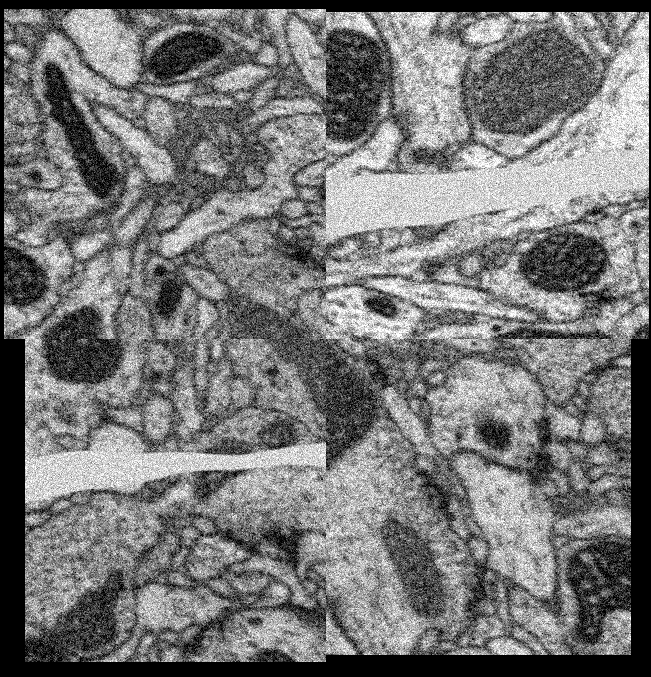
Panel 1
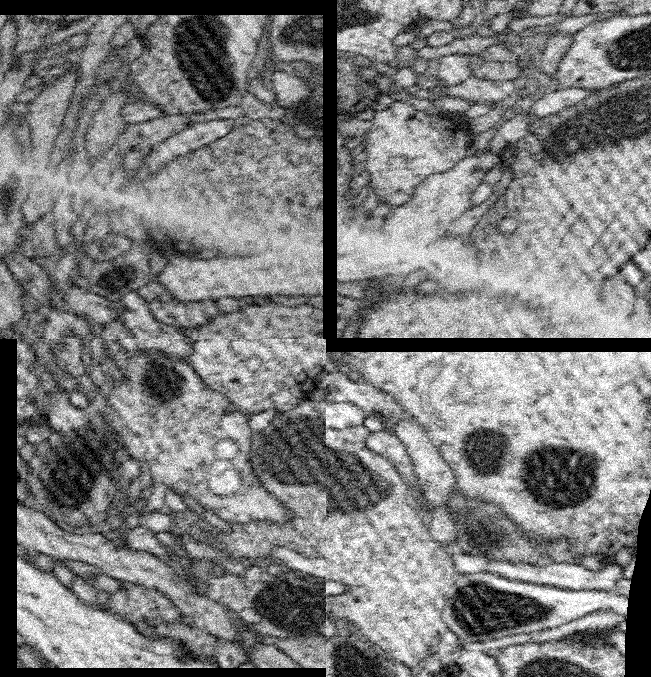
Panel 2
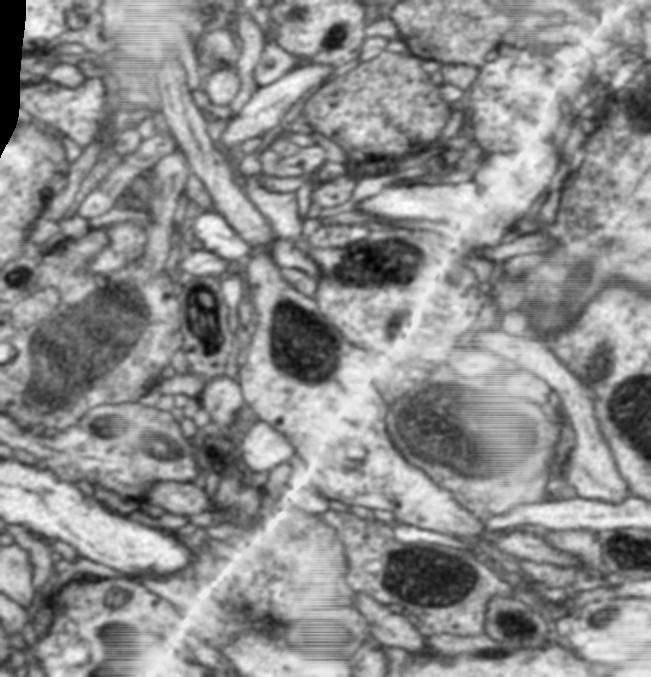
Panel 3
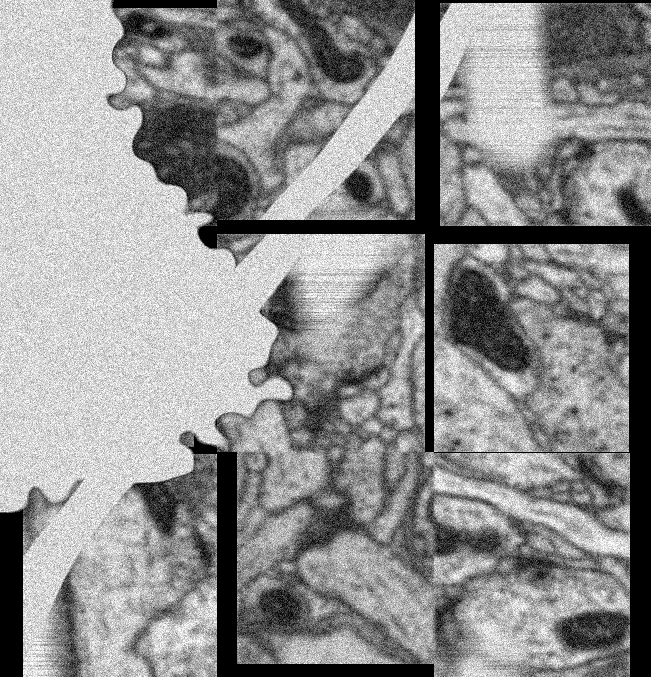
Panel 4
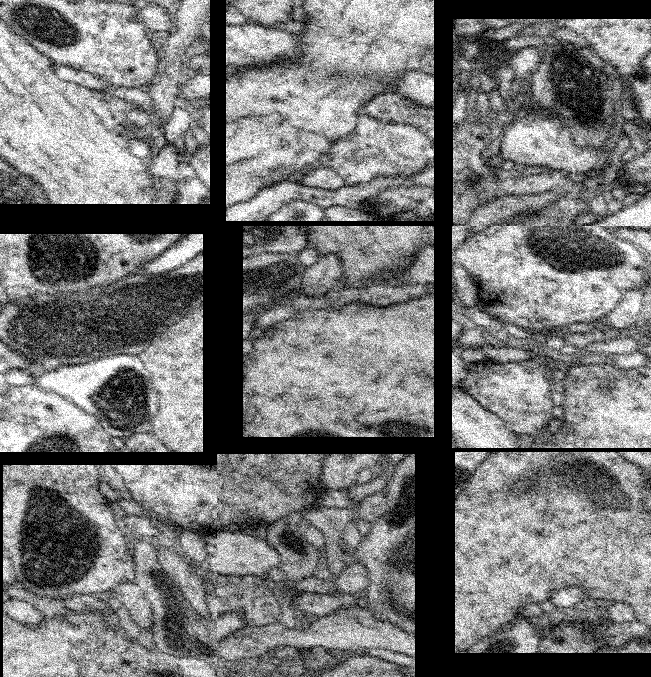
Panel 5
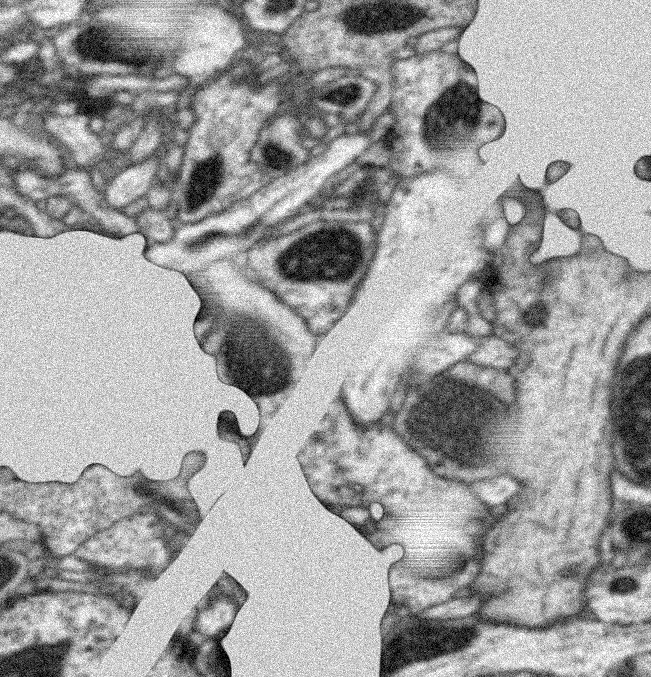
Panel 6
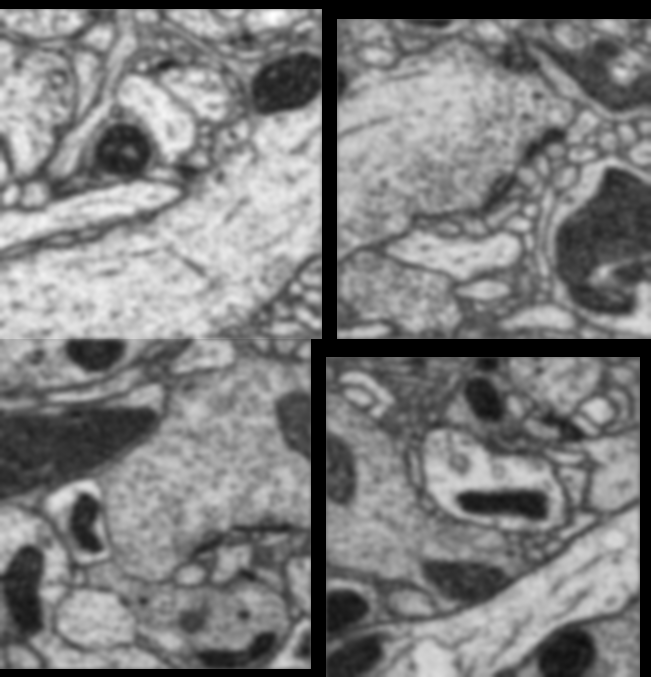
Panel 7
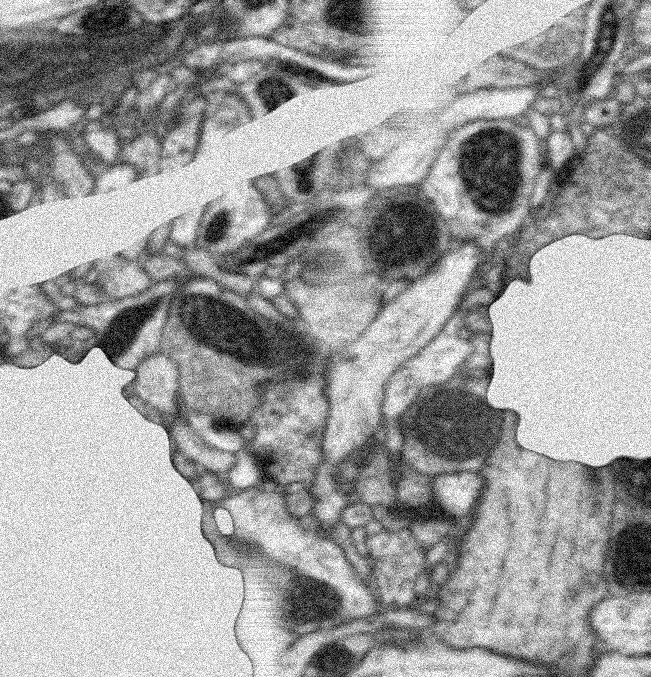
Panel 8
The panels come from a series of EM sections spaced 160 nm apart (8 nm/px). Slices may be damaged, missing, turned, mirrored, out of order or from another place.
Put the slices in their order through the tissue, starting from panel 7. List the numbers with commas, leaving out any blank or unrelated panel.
7, 5, 2, 3, 1, 6, 8, 4

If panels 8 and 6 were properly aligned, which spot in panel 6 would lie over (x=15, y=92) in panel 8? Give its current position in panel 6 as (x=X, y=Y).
(x=25, y=99)

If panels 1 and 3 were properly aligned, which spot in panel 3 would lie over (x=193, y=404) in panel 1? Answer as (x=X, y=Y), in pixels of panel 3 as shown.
(x=212, y=393)

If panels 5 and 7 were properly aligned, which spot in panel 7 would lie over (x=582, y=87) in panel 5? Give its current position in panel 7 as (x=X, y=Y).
(x=481, y=424)

